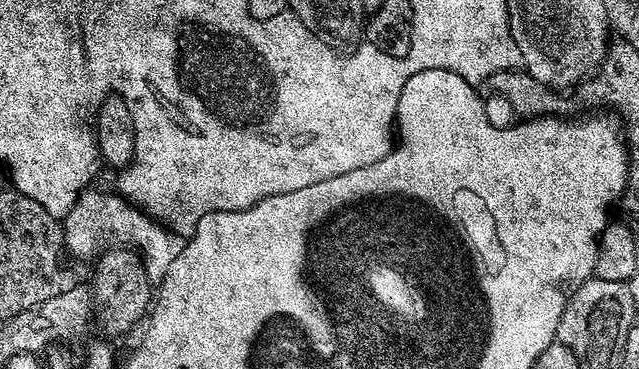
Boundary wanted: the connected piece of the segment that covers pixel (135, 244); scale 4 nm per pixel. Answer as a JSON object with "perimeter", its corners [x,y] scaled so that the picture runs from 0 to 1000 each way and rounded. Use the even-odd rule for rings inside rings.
{"perimeter":[[[128,520],[121,547],[114,547],[114,569],[108,569],[108,580],[95,596],[100,675],[110,691],[113,683],[124,705],[136,705],[141,694],[149,699],[156,691],[163,669],[160,661],[175,640],[188,664],[210,672],[224,699],[230,751],[238,764],[247,764],[258,753],[258,732],[271,721],[271,699],[283,688],[288,642],[279,640],[275,629],[261,626],[254,607],[238,596],[222,564],[207,545],[205,553],[186,531],[166,531],[161,520]]]}

